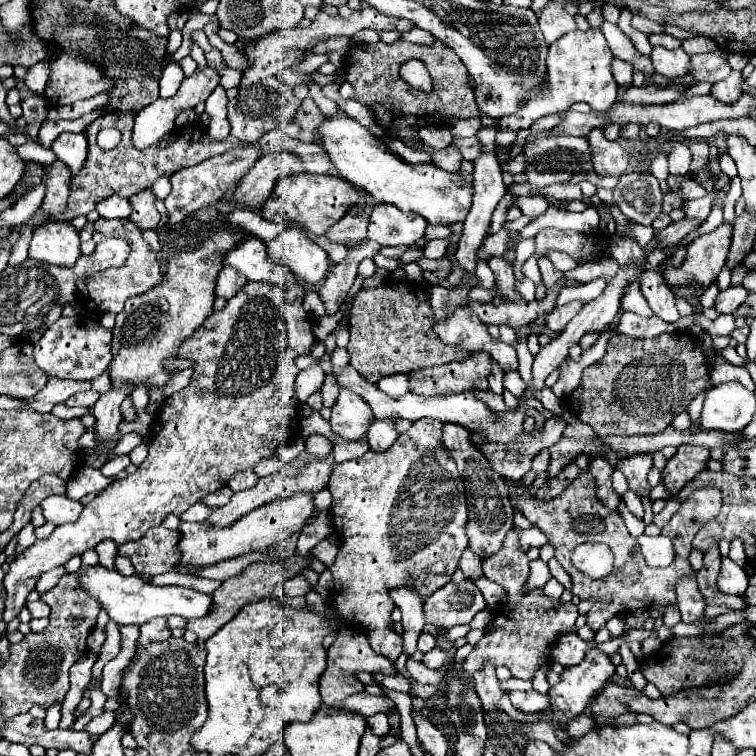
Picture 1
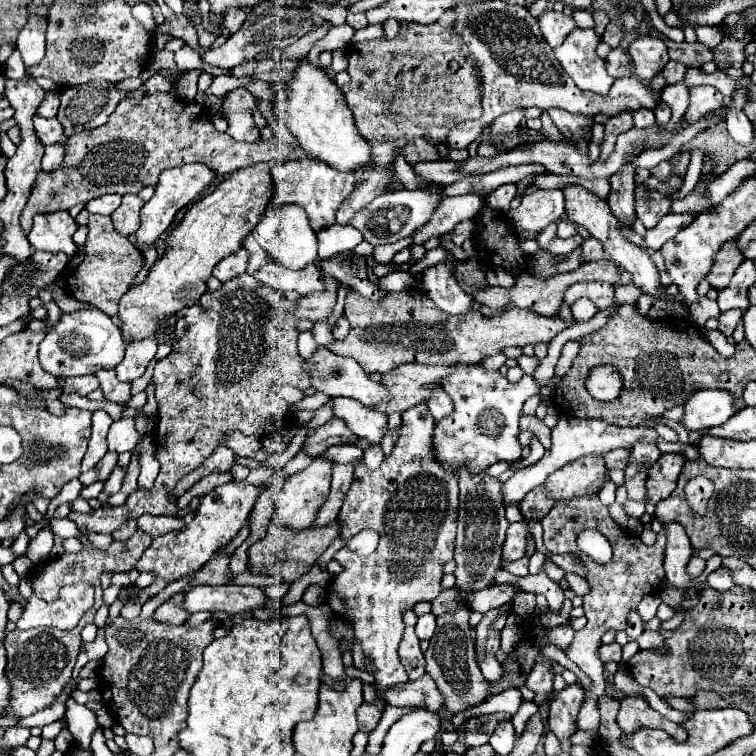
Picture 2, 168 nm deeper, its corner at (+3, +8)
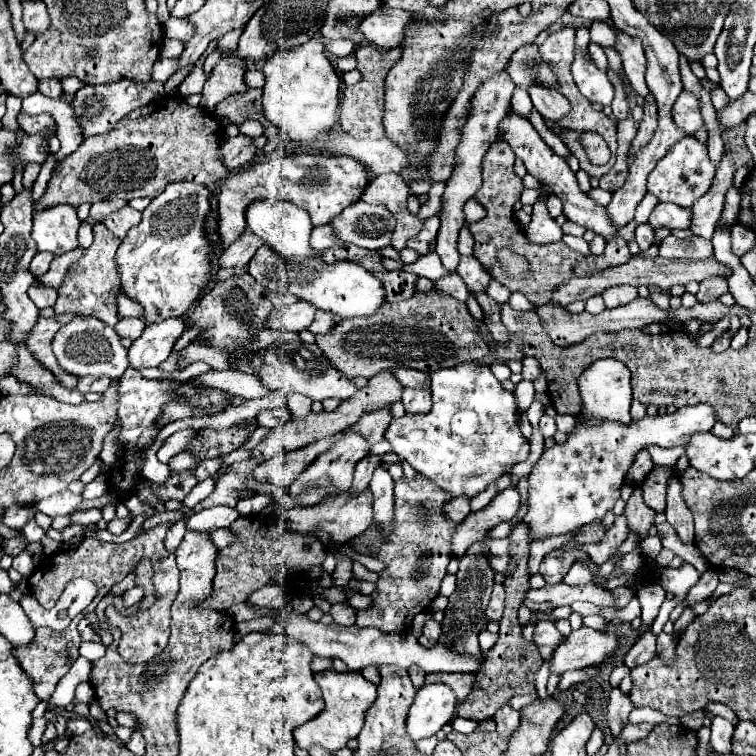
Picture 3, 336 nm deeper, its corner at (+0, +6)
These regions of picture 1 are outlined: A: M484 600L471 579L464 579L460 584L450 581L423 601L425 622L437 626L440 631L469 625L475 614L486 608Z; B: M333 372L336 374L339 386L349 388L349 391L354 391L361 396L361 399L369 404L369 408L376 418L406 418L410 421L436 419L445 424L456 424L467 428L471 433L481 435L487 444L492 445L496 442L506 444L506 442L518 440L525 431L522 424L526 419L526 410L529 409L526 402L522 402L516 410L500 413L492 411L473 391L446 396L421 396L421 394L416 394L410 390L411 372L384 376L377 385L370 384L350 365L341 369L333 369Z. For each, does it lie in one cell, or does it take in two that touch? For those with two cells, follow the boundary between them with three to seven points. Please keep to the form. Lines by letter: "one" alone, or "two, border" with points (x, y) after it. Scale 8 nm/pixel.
A: one
B: two, border (377, 384), (381, 391), (392, 398), (397, 398), (407, 391), (411, 391)

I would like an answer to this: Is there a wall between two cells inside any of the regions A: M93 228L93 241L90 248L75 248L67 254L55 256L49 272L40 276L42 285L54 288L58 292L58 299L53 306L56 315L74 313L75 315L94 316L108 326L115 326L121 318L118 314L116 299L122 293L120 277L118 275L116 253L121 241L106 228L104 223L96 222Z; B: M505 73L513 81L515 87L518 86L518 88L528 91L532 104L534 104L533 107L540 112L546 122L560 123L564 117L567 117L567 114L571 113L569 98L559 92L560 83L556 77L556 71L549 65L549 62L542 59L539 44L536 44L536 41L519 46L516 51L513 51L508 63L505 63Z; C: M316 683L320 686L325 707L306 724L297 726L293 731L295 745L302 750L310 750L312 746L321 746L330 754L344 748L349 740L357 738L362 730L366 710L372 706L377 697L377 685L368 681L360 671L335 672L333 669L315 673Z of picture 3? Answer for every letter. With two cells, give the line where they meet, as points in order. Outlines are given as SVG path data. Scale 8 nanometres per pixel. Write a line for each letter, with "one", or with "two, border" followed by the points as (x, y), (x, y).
A: two, border (85, 250), (80, 259), (67, 270), (57, 290)
B: two, border (528, 91), (536, 85), (558, 91)
C: one

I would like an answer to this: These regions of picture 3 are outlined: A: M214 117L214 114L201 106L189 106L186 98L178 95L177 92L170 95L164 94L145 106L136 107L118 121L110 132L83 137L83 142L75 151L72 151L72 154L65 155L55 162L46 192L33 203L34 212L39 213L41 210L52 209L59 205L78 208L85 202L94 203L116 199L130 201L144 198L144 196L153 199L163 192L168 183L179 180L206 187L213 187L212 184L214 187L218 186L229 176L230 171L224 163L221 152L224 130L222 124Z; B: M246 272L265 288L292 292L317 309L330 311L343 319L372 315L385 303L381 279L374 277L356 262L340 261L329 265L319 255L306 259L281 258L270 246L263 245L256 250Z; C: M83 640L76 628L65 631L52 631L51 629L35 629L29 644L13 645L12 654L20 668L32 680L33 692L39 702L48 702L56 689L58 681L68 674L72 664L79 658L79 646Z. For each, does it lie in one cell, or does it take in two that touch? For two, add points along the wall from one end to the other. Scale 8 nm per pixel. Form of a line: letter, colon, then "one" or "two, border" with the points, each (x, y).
A: one
B: one
C: one

